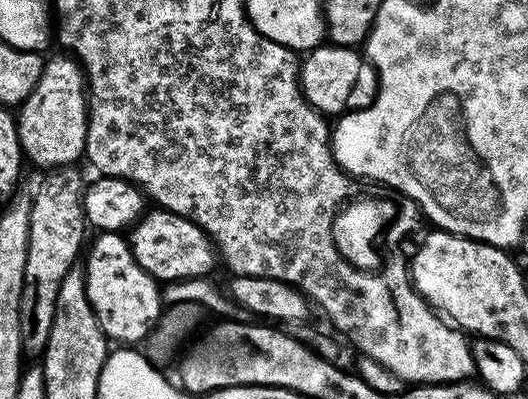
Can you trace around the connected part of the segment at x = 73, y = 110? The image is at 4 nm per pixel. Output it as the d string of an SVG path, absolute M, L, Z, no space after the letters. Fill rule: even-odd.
M59 53L53 59L49 58L44 65L43 80L28 94L28 98L19 104L16 115L16 128L20 138L20 147L23 149L29 164L37 163L45 169L71 167L79 164L79 159L85 158L84 146L88 136L88 97L86 90L86 76L84 68L71 54Z

